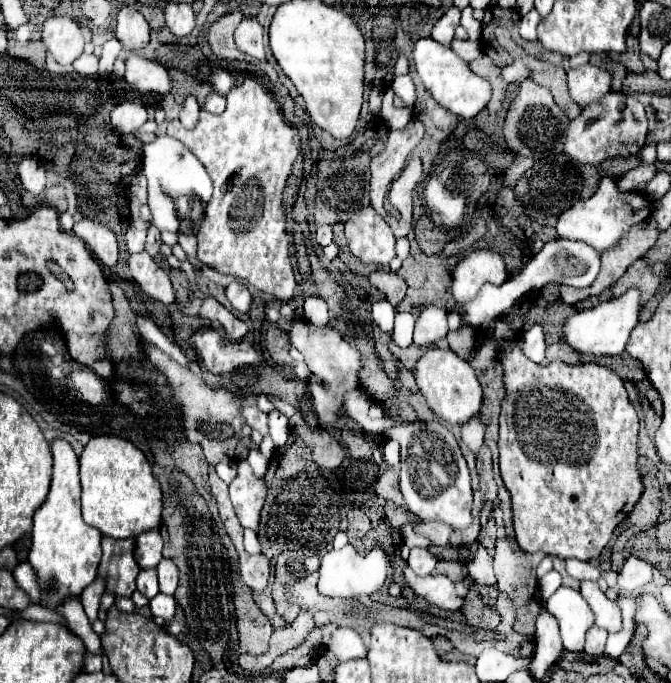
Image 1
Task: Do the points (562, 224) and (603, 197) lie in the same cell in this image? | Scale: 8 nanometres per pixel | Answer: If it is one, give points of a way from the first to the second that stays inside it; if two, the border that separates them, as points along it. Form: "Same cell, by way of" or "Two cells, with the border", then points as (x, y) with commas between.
Same cell, by way of (586, 216)

